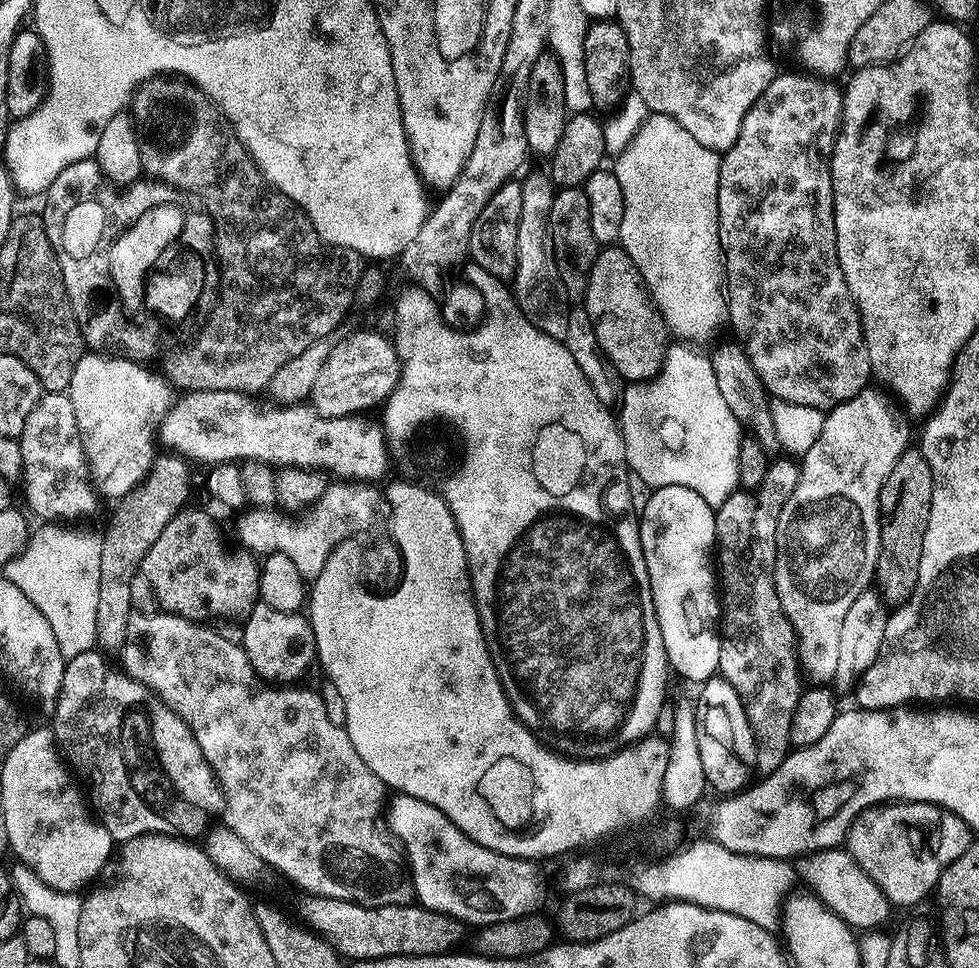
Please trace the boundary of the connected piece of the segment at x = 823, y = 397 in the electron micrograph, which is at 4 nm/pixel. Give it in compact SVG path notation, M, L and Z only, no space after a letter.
M781 71L762 90L758 102L750 106L746 118L742 118L742 130L738 130L738 138L734 146L723 153L720 161L720 177L718 178L718 234L720 245L724 251L724 278L728 297L727 323L736 331L735 339L750 358L750 366L758 374L769 397L786 402L798 402L798 406L814 406L821 410L831 410L842 402L854 398L864 388L869 387L873 379L868 347L864 341L864 331L860 325L860 315L856 309L854 298L846 286L846 278L842 274L842 266L836 253L836 231L834 230L834 202L832 201L832 145L836 142L836 134L840 126L840 111L844 98L839 87L835 88L828 78L817 78L811 74Z

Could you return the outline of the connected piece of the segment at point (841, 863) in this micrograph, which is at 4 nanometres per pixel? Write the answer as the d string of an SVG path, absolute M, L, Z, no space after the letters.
M843 847L813 850L799 857L795 861L794 872L799 879L800 876L804 879L804 884L808 887L805 889L826 905L838 918L842 918L849 928L853 930L879 929L887 922L890 905L886 894L882 894L882 890L868 877L866 870L862 870L862 866L858 866L856 859Z

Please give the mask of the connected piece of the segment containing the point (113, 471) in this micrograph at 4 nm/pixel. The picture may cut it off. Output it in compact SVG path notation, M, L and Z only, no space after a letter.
M85 354L78 366L74 366L74 378L70 378L70 386L66 389L74 402L74 418L78 418L78 434L84 447L86 472L101 497L124 497L147 474L154 457L154 433L164 413L174 403L169 381L163 375L155 376L150 369L144 367L148 366L118 356Z

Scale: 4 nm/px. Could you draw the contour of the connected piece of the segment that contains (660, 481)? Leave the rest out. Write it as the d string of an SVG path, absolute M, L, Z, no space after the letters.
M676 342L668 349L668 353L664 355L664 365L660 368L660 373L652 377L651 380L637 380L629 383L623 389L622 395L618 401L618 423L620 433L624 439L624 449L626 450L626 458L628 459L628 467L632 476L642 478L642 482L648 484L649 489L655 490L662 486L670 486L677 484L684 486L690 490L694 490L694 494L698 494L713 509L720 508L722 502L726 502L726 498L730 498L730 494L737 491L740 479L738 478L738 450L742 439L742 429L740 423L734 418L734 414L730 414L730 406L726 406L726 401L722 399L722 393L718 390L718 378L714 374L714 366L711 359L707 355L703 356L703 351L697 350L695 347L689 346L684 342Z

